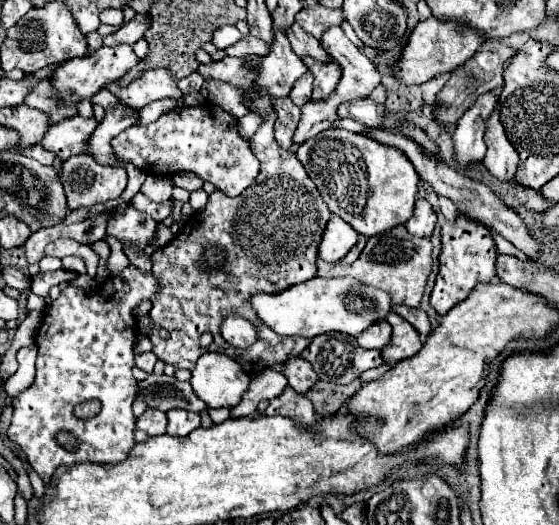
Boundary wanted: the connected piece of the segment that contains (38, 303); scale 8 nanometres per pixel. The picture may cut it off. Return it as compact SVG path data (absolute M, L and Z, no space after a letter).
M30 291L27 296L26 313L28 314L30 311L34 310L43 312L45 309L46 303L44 301L44 298L39 297Z

